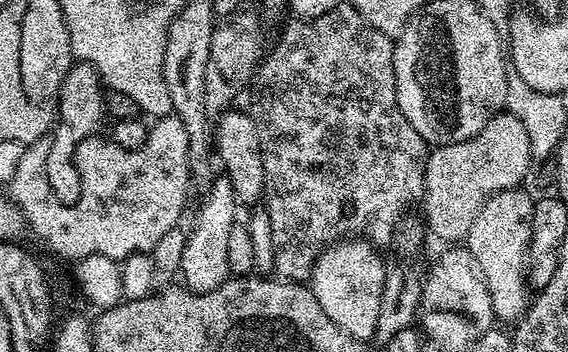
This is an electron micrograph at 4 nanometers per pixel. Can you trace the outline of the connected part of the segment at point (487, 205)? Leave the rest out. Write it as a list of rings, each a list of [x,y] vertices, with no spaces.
[[[525,188],[501,189],[499,193],[492,194],[482,205],[479,213],[474,214],[470,231],[464,238],[465,248],[469,249],[474,257],[474,263],[478,271],[486,281],[486,286],[492,299],[494,317],[497,320],[514,323],[521,318],[528,308],[528,296],[526,297],[526,272],[528,269],[528,254],[530,252],[530,224],[534,214],[535,198],[525,193]]]

